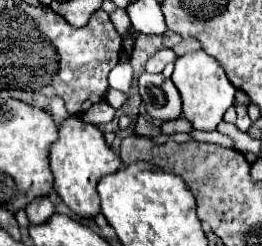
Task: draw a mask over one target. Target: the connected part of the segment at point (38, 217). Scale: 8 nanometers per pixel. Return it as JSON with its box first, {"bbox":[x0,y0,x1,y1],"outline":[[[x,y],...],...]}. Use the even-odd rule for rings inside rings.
{"bbox":[25,196,55,224],"outline":[[[37,196],[25,210],[31,224],[41,224],[51,218],[51,214],[55,212],[55,204],[51,202],[49,196]]]}

